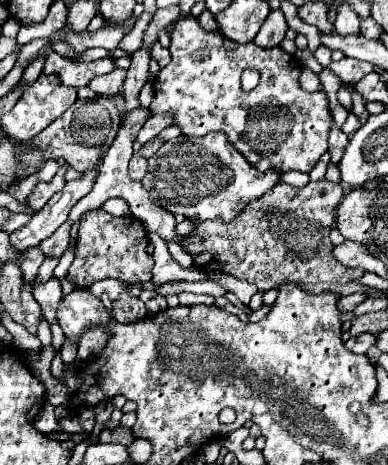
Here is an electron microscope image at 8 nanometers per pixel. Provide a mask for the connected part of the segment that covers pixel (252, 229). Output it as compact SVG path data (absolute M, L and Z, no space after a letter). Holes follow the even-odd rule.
M327 179L309 181L305 187L297 189L291 185L275 185L263 199L251 201L231 223L195 221L195 231L185 237L183 249L195 259L195 265L205 271L231 273L237 279L253 283L261 293L277 287L279 283L347 283L351 279L361 279L363 271L339 265L331 255L333 243L327 237L331 225L335 225L335 207L343 199L343 187ZM311 225L317 225L321 239L311 255L301 255L293 251L293 237L311 237Z

